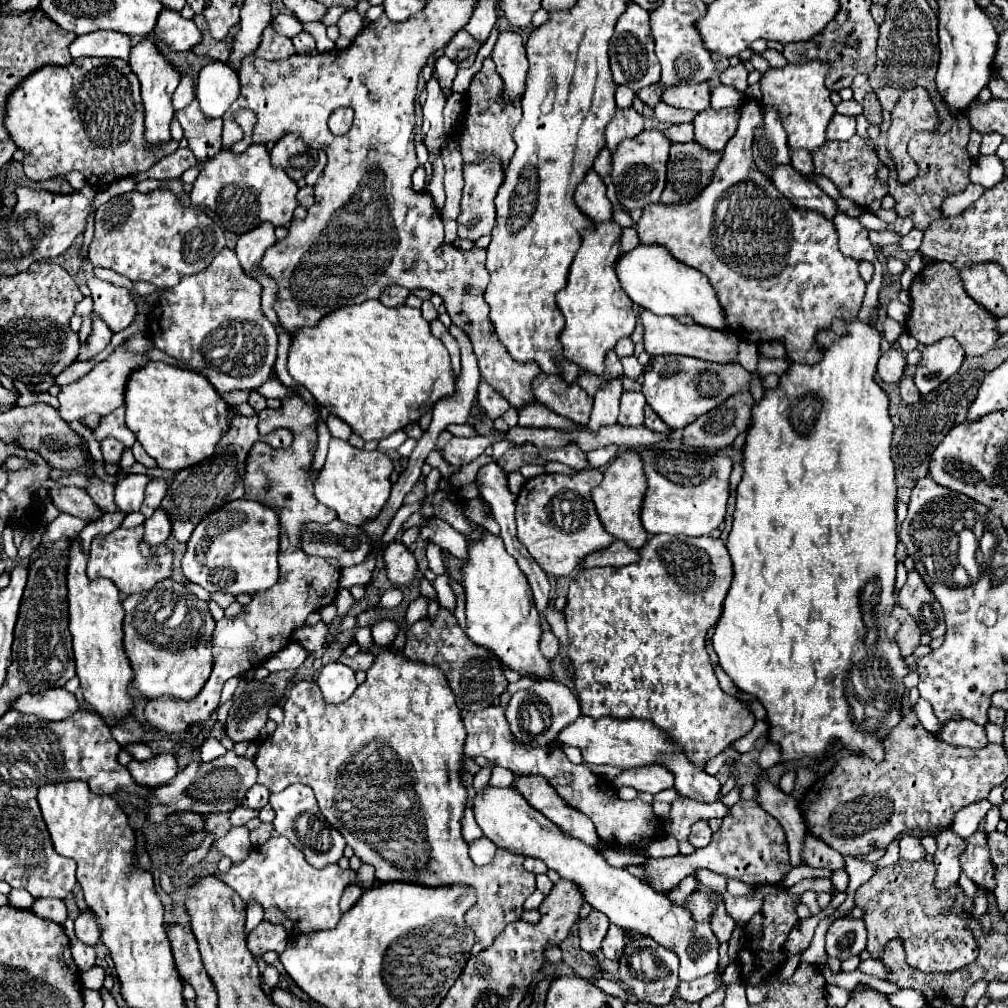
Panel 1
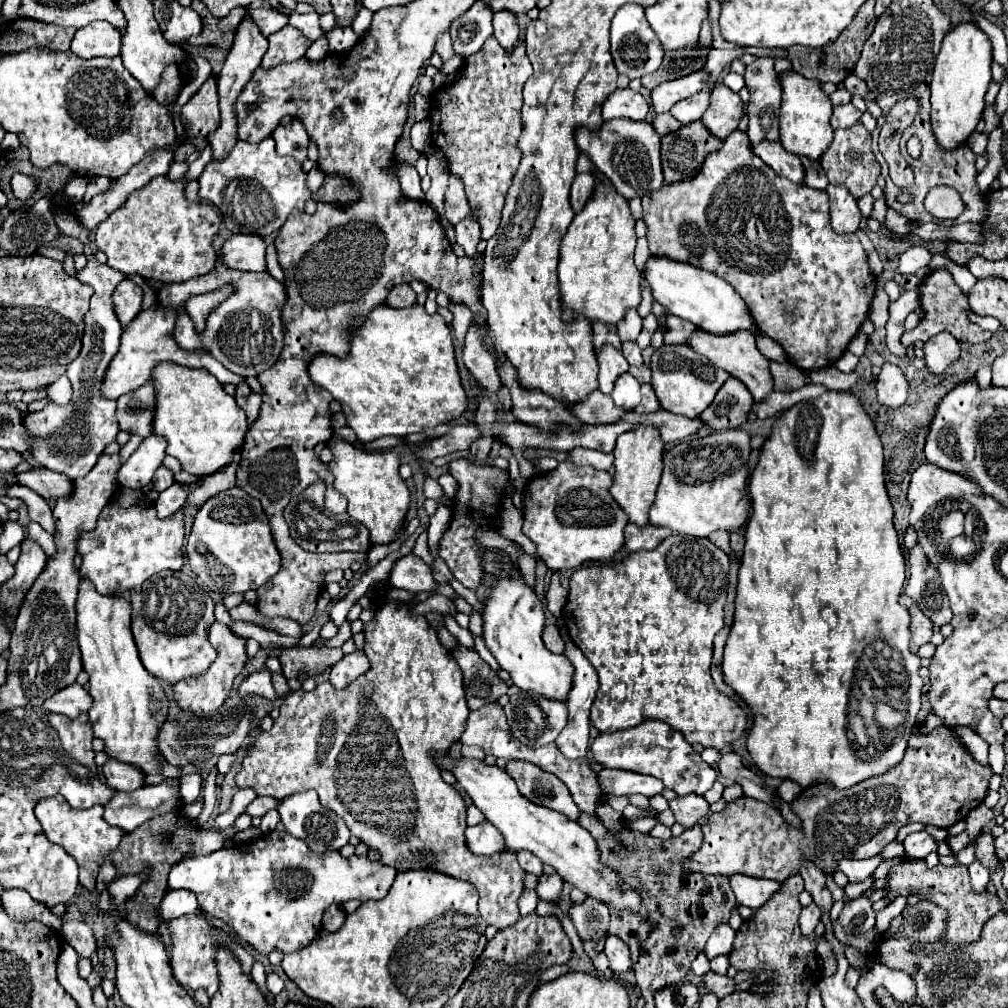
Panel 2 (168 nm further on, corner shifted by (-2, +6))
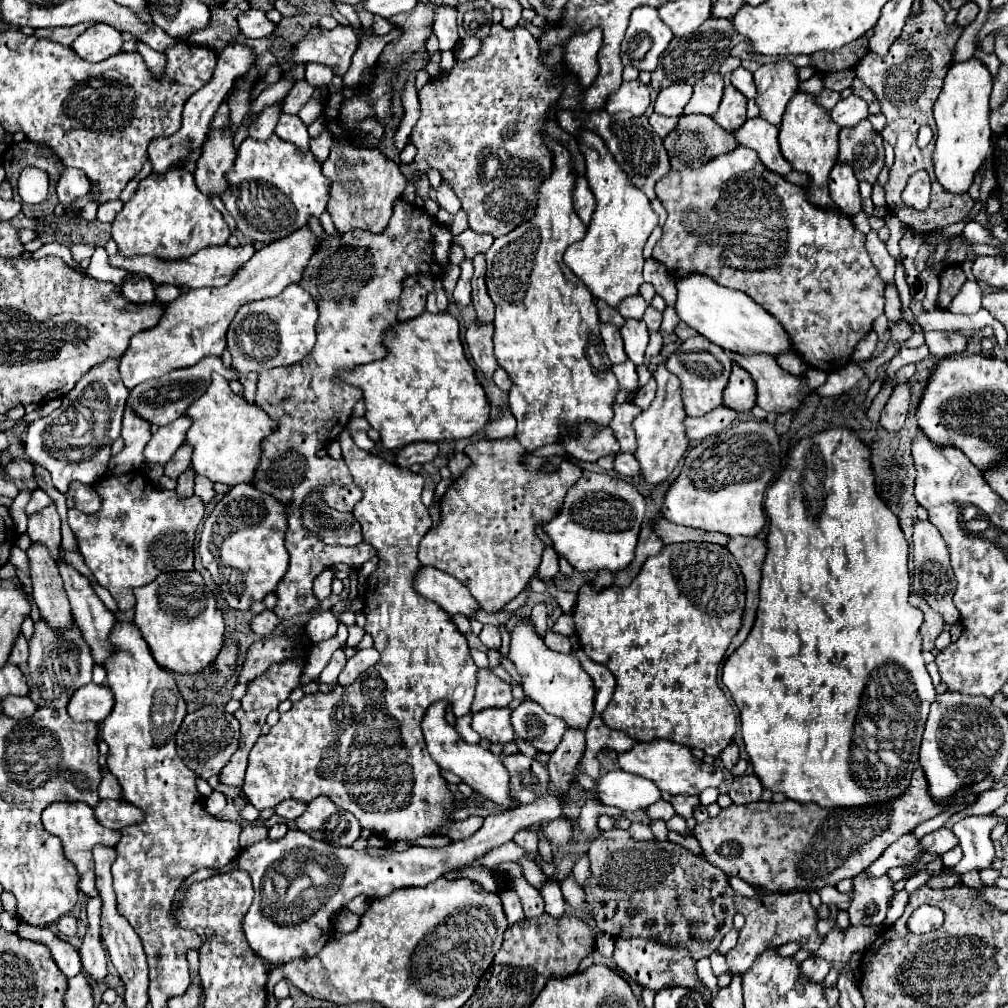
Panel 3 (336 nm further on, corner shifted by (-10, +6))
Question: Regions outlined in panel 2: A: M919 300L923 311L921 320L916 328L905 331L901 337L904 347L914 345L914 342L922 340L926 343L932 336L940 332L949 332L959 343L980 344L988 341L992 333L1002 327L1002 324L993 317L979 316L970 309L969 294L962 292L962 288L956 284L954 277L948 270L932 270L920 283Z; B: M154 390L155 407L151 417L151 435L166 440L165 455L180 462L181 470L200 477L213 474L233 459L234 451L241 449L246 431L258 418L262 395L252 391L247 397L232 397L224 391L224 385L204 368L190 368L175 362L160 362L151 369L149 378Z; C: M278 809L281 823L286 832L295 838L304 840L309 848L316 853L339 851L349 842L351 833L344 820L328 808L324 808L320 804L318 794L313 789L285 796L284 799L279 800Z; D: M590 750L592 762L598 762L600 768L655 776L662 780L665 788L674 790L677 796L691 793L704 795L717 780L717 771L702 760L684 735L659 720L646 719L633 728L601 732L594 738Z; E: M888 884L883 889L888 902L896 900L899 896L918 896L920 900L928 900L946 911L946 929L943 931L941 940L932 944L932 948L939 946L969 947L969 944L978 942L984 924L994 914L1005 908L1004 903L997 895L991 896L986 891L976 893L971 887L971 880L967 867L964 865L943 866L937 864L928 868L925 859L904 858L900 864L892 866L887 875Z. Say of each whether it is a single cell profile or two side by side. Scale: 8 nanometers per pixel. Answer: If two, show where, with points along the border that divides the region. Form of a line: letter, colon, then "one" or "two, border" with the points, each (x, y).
A: two, border (973, 313), (969, 317), (991, 333)
B: two, border (235, 397), (235, 402), (245, 414), (249, 426)
C: one
D: one
E: one

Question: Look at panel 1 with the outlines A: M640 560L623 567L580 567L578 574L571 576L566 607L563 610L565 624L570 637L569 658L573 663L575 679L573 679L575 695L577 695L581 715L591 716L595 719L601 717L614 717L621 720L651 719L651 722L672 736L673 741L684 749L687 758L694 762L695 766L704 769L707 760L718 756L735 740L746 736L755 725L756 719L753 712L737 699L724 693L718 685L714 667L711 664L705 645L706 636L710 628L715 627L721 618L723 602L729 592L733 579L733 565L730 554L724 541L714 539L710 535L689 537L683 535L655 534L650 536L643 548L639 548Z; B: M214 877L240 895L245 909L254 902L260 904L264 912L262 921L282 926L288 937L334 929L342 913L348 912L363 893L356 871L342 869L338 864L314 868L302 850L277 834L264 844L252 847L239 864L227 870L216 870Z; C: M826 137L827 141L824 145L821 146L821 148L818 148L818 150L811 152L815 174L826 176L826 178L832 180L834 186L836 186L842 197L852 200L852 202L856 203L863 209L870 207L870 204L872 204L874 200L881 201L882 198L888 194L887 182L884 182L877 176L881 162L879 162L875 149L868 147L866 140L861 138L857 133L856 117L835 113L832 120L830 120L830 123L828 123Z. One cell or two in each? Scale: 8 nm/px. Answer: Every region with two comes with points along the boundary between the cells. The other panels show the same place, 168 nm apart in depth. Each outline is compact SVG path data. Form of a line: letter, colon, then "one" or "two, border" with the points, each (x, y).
A: one
B: two, border (357, 885), (350, 884), (341, 894), (338, 902), (341, 913)
C: two, border (857, 133), (854, 133), (845, 140), (827, 140)

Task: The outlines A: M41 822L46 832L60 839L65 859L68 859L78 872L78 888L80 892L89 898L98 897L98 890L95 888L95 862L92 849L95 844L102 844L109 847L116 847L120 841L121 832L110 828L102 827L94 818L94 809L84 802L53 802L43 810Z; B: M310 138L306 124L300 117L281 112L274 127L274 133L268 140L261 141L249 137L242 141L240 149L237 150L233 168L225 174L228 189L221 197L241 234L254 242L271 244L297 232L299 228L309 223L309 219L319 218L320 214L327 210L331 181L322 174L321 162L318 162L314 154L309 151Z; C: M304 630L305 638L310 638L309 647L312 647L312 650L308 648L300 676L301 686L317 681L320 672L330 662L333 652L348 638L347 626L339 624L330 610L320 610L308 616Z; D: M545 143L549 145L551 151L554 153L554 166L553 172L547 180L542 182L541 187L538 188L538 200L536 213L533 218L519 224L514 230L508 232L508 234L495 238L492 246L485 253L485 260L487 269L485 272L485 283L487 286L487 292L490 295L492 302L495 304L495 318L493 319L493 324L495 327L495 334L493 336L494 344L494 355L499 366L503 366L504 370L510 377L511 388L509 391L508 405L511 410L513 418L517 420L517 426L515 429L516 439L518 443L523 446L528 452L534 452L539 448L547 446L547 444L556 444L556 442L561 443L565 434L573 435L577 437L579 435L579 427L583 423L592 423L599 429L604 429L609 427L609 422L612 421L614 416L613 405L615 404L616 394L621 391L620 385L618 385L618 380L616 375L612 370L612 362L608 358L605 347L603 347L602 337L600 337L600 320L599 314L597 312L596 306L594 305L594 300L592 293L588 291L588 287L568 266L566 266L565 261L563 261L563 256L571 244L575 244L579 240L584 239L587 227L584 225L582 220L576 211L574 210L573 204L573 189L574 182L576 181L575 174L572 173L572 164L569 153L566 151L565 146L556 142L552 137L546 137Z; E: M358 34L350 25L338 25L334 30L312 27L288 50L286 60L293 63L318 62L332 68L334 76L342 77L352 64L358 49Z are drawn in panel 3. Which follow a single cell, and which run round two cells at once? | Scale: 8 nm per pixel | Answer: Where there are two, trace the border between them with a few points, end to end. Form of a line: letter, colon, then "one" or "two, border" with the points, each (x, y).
A: one
B: two, border (273, 134), (301, 150), (308, 151)
C: two, border (339, 624), (332, 637), (310, 644)
D: one
E: one

